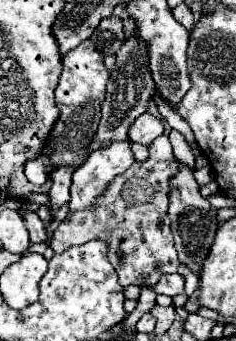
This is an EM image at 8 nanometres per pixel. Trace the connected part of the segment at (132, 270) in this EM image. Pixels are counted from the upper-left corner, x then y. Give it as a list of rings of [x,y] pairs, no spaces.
[[[163,134],[149,146],[149,160],[135,162],[123,174],[115,176],[113,182],[109,182],[109,188],[105,188],[105,196],[101,196],[93,208],[67,214],[53,232],[53,252],[65,252],[67,248],[81,246],[89,240],[105,240],[109,246],[107,258],[123,288],[131,284],[153,286],[163,274],[177,272],[179,260],[167,218],[171,190],[169,180],[177,174],[177,170],[179,162],[173,156],[167,134]]]

